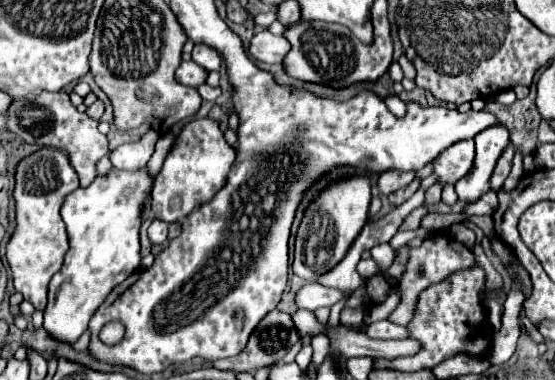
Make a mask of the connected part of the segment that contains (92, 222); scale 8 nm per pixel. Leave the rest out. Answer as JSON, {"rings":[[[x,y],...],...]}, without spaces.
{"rings":[[[113,168],[109,176],[95,178],[87,188],[77,188],[65,198],[61,216],[67,224],[69,252],[61,270],[49,284],[49,304],[45,308],[43,326],[51,336],[69,344],[77,342],[107,294],[127,276],[137,272],[141,262],[141,206],[149,190],[151,178],[147,168],[135,172]]]}

